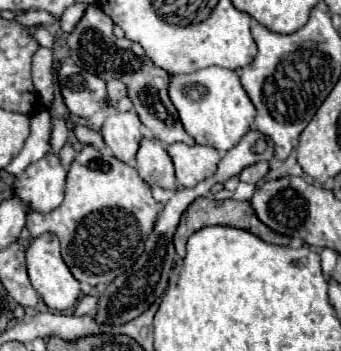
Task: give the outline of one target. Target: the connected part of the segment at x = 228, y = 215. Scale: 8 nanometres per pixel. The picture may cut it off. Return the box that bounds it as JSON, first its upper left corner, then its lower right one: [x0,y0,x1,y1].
[174,197,290,257]

